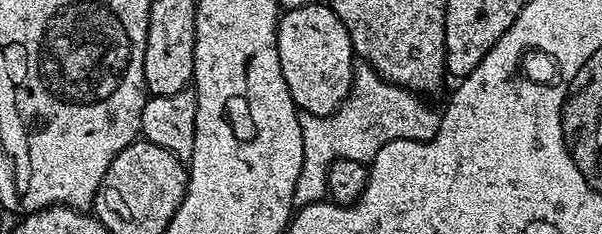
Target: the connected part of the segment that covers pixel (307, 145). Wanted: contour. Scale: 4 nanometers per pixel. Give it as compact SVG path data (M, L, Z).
M361 62L355 63L354 86L346 101L338 107L338 111L332 113L331 116L313 116L302 112L298 117L304 138L304 166L300 166L300 178L296 178L295 205L317 204L327 195L326 171L332 162L336 162L340 158L369 162L374 159L380 146L393 140L431 140L438 132L440 112L439 109L429 108L428 105L421 104L418 100L421 99L415 93L401 88L398 84L389 84L387 80L383 80L370 65Z

